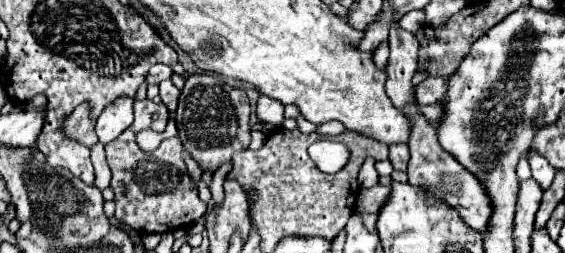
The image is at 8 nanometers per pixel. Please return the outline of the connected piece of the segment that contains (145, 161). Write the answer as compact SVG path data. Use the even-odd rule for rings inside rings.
M150 99L136 101L134 123L122 135L118 135L112 143L106 145L106 163L112 169L110 187L114 191L114 203L116 203L114 217L120 223L132 227L140 235L172 233L180 227L190 227L208 209L206 203L198 197L198 189L188 175L184 157L182 157L184 147L178 137L164 139L162 145L152 153L140 151L134 141L134 137L142 129L154 129L162 133L166 129L166 121L168 121L168 109L164 103L156 105ZM152 113L160 115L158 121L152 121ZM122 189L126 189L126 195L122 193Z

